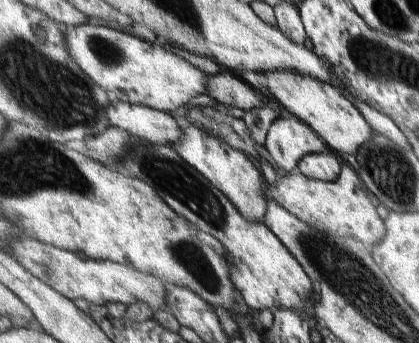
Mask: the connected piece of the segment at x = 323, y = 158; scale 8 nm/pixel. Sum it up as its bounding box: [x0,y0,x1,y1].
[295,149,341,181]

